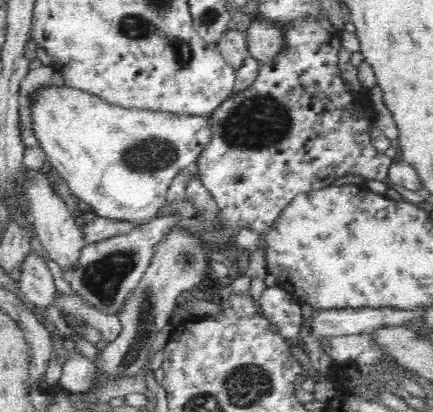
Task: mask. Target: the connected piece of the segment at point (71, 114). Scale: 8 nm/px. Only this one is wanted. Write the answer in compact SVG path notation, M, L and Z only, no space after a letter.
M44 86L44 89L37 104L30 104L32 129L38 137L38 146L83 207L107 220L134 225L134 228L143 228L156 218L162 206L167 204L167 190L172 179L196 163L214 138L215 123L210 115L174 115L112 107L96 96L70 87Z

